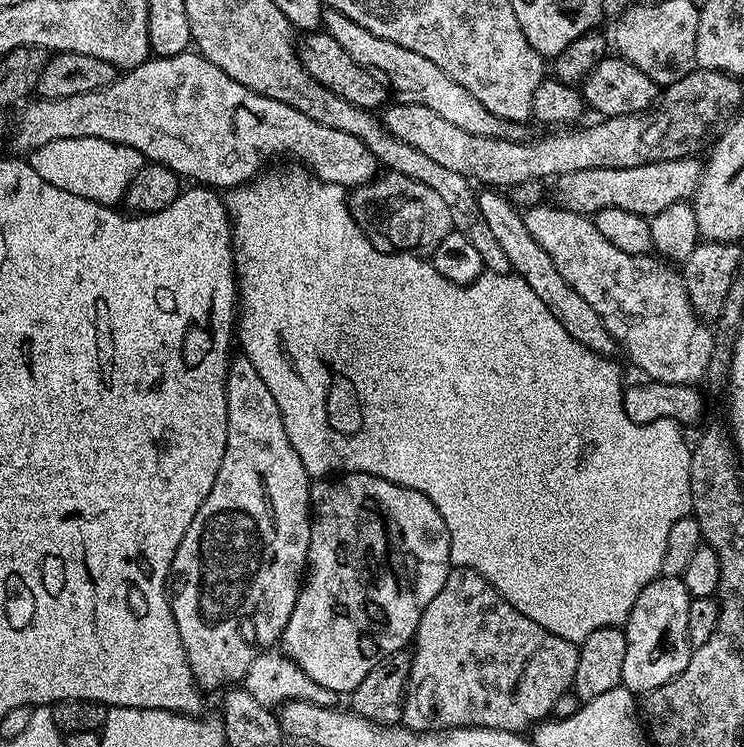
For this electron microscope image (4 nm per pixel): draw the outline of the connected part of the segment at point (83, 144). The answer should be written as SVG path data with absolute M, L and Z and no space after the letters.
M93 136L79 140L55 140L44 147L44 160L30 160L30 163L35 172L44 168L44 179L52 176L50 186L58 186L58 190L62 190L59 184L76 184L78 198L116 206L123 201L136 173L144 169L146 161L141 152L125 144L124 150L128 152L108 152L108 146L114 145L114 142Z

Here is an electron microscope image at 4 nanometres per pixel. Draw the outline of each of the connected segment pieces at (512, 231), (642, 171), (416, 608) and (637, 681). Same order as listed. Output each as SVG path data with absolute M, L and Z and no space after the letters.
M484 190L477 195L476 201L482 210L482 217L486 218L486 223L490 226L491 233L498 238L506 258L510 258L512 272L521 276L530 286L530 290L534 290L534 294L538 294L538 298L546 302L546 306L558 318L558 322L566 326L568 333L579 344L584 344L601 354L611 353L614 341L604 329L602 318L598 318L598 314L594 314L594 310L579 296L578 290L574 290L574 286L570 286L570 282L566 282L566 278L558 274L558 266L554 266L550 254L546 254L546 250L542 250L542 246L534 242L530 230L526 230L523 215L519 211L516 213L515 206L499 194L501 193L496 190Z
M662 158L656 164L635 165L632 168L595 168L574 170L555 177L559 203L571 212L591 217L602 208L614 205L645 218L651 218L666 210L666 206L678 204L695 197L700 184L701 161Z
M346 472L333 475L331 478L316 478L310 484L310 519L312 529L310 530L310 546L308 547L308 563L306 575L300 586L300 593L294 602L294 610L290 614L290 622L286 622L284 635L282 637L283 655L301 672L304 673L305 681L311 682L315 687L324 689L325 692L339 694L339 692L355 693L356 687L374 670L378 665L384 663L389 656L403 652L413 643L418 622L422 618L422 610L430 606L434 594L442 590L446 582L452 564L452 535L446 530L446 522L442 522L442 514L422 494L413 488L398 486L386 478L371 476L365 472Z
M662 576L651 580L638 594L634 606L630 610L628 620L623 624L624 637L626 638L626 658L622 658L621 685L632 691L633 694L647 694L655 688L661 688L666 682L670 682L682 670L686 670L690 649L688 635L686 634L686 614L690 614L689 596L683 579L678 576Z

